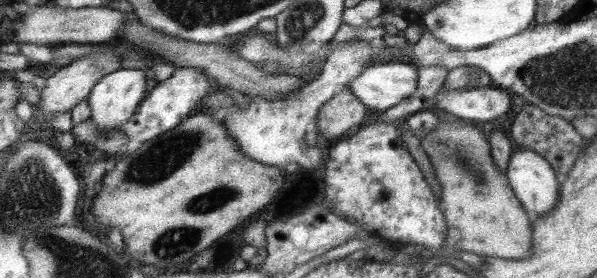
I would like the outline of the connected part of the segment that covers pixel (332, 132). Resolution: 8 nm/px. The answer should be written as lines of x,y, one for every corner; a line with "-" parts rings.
345,88
334,94
324,106
317,109
316,135
328,144
347,136
366,115
366,106
350,91

